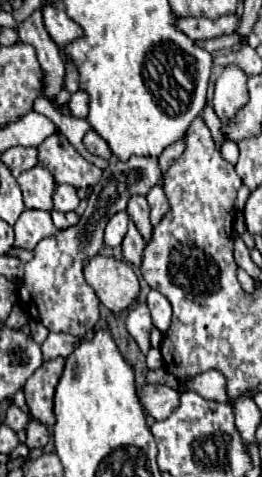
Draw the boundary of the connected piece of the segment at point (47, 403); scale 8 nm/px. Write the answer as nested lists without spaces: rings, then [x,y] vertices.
[[[62,357],[46,361],[40,369],[34,371],[34,375],[24,385],[30,415],[44,423],[46,427],[54,425],[54,389],[60,381],[62,369],[64,369]]]

